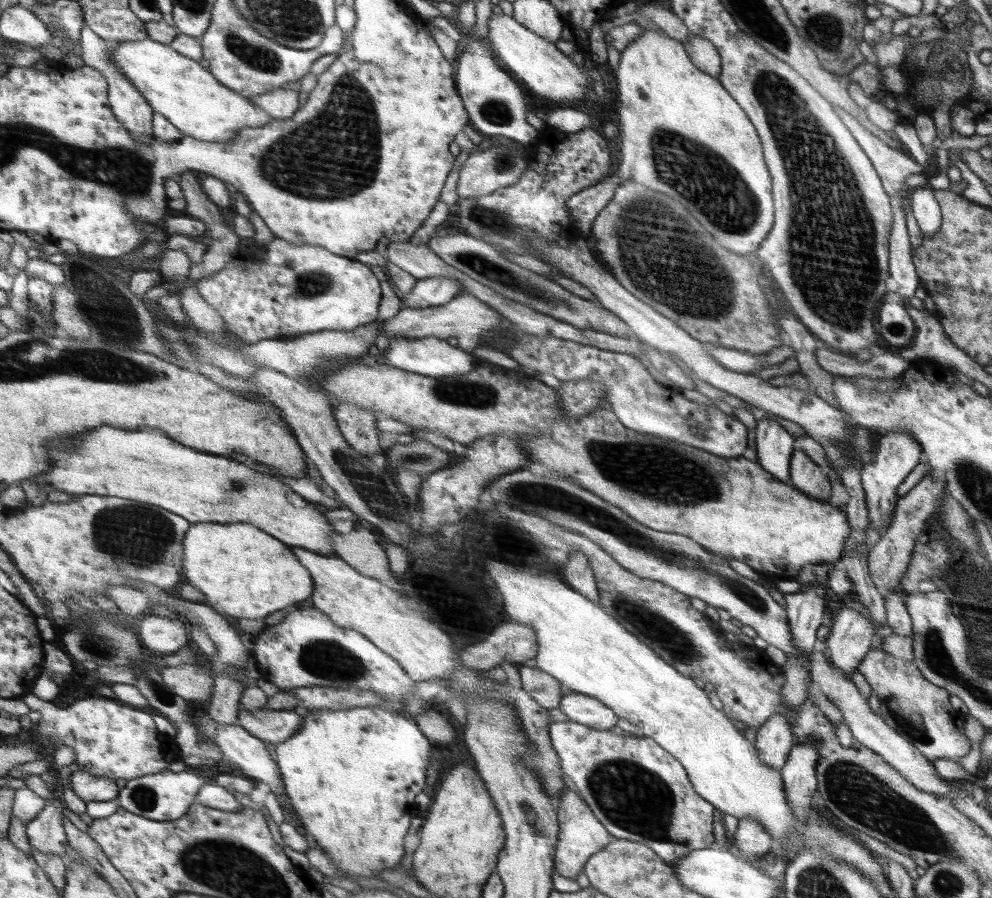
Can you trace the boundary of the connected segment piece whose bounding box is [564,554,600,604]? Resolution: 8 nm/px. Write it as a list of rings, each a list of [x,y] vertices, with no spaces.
[[[581,554],[569,556],[568,564],[564,568],[564,579],[571,584],[571,587],[590,598],[595,603],[600,604],[598,587],[592,570],[588,568],[588,560]]]

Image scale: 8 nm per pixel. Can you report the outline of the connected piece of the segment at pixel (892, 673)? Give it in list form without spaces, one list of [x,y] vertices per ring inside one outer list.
[[[870,649],[857,670],[865,676],[872,690],[878,694],[878,698],[880,698],[878,713],[884,719],[884,722],[908,740],[910,744],[913,744],[928,760],[945,758],[959,764],[958,759],[970,752],[972,743],[964,734],[963,729],[965,719],[960,712],[952,708],[949,701],[951,693],[926,680],[914,661],[899,659],[882,649]]]

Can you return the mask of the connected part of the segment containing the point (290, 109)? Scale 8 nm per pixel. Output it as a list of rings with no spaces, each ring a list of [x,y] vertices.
[[[278,88],[276,91],[271,91],[258,96],[253,96],[254,103],[265,109],[273,120],[280,120],[294,116],[301,106],[298,103],[298,94],[294,90],[284,90]]]

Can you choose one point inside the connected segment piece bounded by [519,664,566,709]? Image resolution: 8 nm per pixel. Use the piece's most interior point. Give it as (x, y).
(544, 688)

